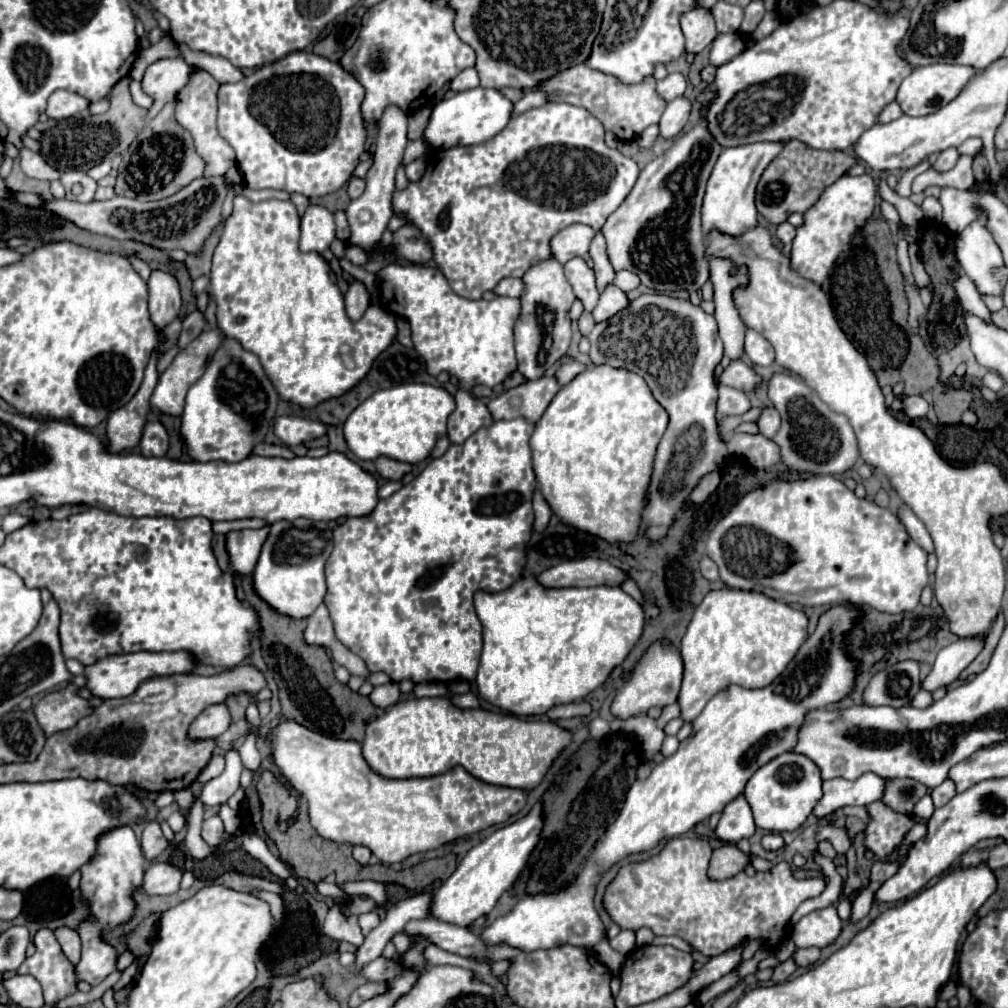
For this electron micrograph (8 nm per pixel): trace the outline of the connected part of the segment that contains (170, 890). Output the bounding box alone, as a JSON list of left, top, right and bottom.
[144,862,182,894]

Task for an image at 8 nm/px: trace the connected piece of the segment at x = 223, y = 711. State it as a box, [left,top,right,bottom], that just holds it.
[190,702,232,738]

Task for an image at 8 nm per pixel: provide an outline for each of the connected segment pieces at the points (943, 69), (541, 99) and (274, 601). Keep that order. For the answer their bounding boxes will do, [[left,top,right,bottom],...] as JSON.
[[896,64,976,116],[512,92,546,118],[252,518,332,618]]

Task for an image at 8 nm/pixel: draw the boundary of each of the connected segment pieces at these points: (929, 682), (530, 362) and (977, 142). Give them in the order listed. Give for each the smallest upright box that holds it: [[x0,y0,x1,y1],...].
[[922,638,984,692],[514,260,574,380],[958,138,982,156]]

